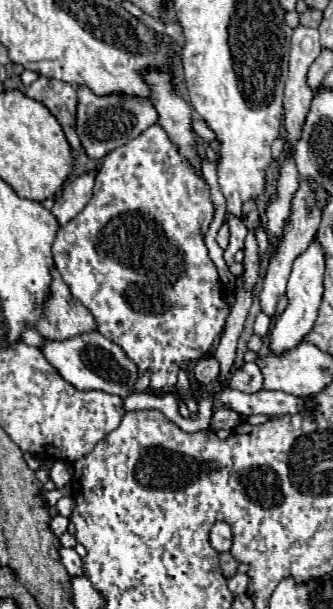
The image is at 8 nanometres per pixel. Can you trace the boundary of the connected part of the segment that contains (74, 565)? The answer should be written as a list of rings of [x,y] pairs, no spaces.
[[[61,549],[59,553],[61,553],[61,561],[63,561],[67,573],[71,577],[81,577],[83,575],[83,561],[77,555],[77,551],[75,549]]]

